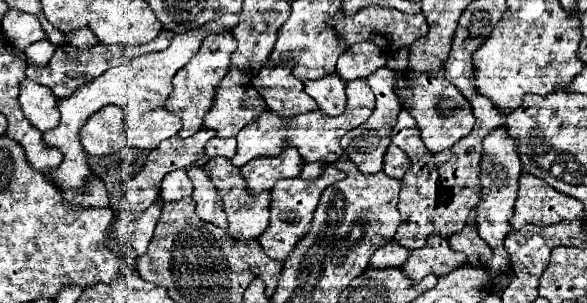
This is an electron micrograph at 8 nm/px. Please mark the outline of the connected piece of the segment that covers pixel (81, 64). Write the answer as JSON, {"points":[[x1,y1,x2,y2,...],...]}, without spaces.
{"points":[[158,36,154,38,152,42,144,44,144,46,124,46,124,44,96,44,92,48,76,48,76,46,70,46,70,44,64,44,64,46,58,46,54,56,50,58,50,62,46,66,34,66,34,64,28,64,28,70,26,70,26,76,32,80,32,82,40,82,44,86,48,86,56,98,68,98,76,88,84,86,86,82,102,76,106,70,122,64,124,60,128,60,130,56,140,56,140,54,146,54,146,52,156,52,156,50,162,50,166,48,170,42,168,36]]}

